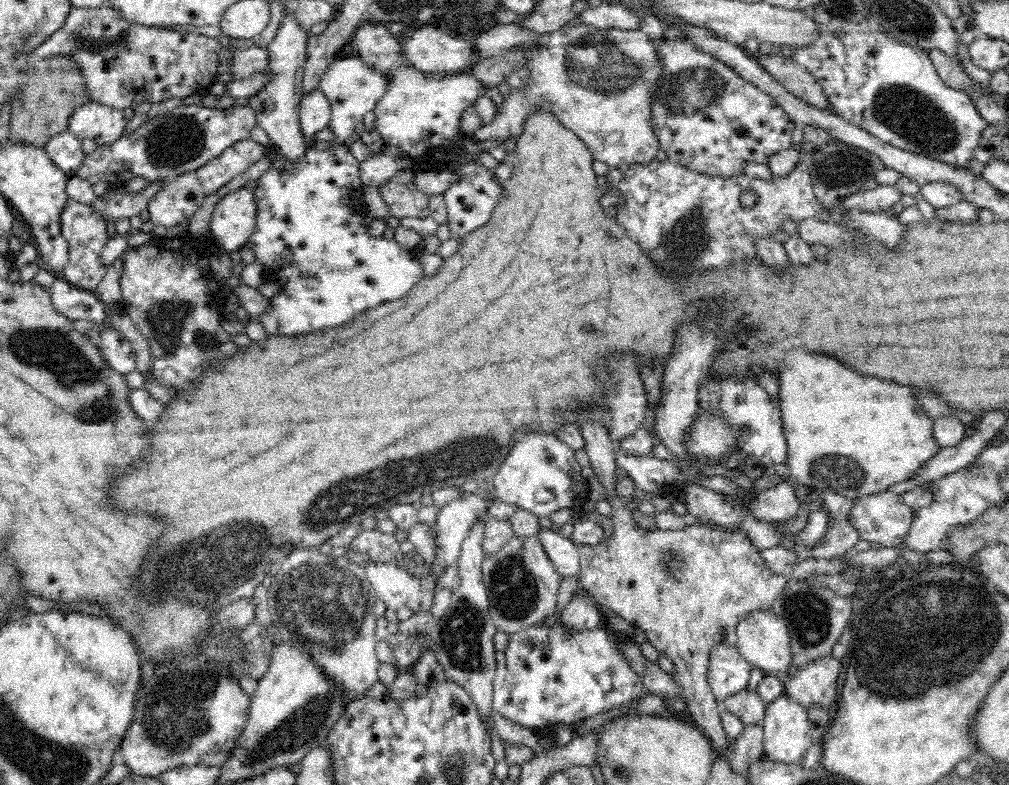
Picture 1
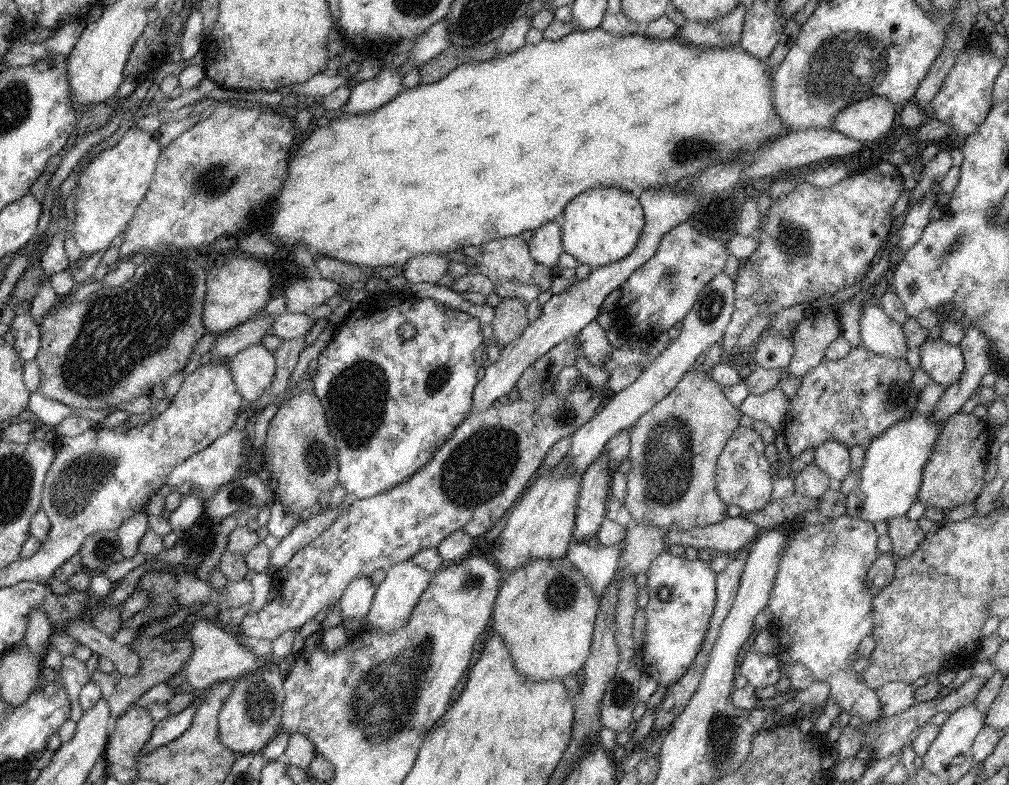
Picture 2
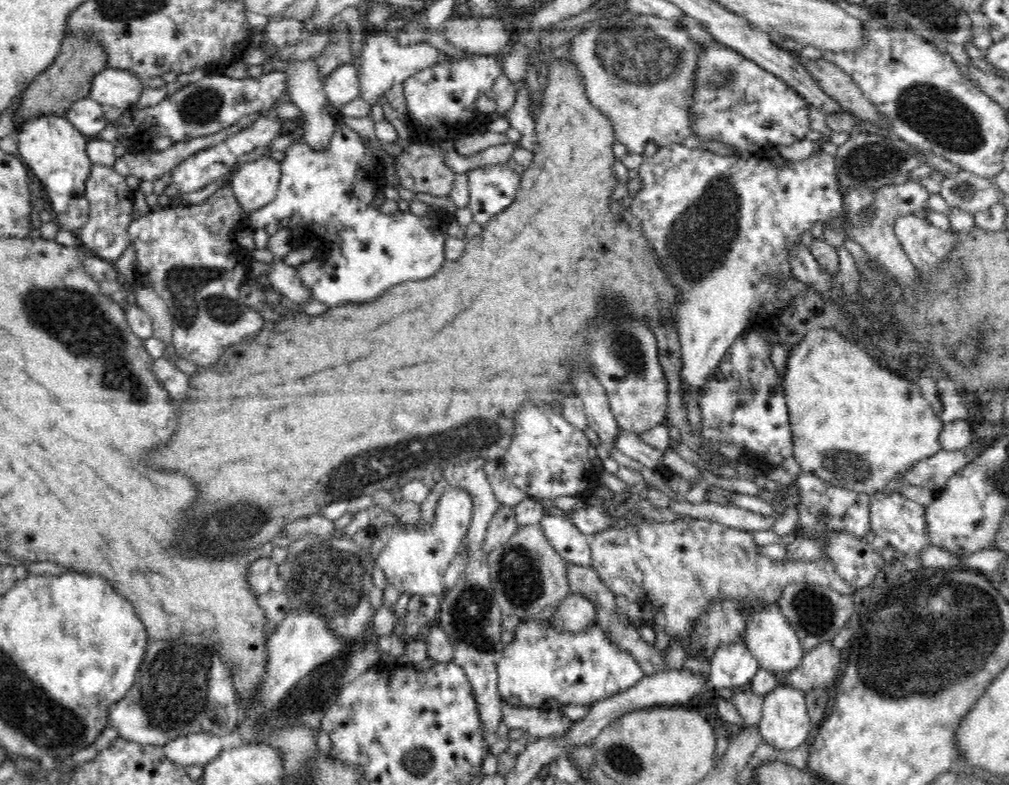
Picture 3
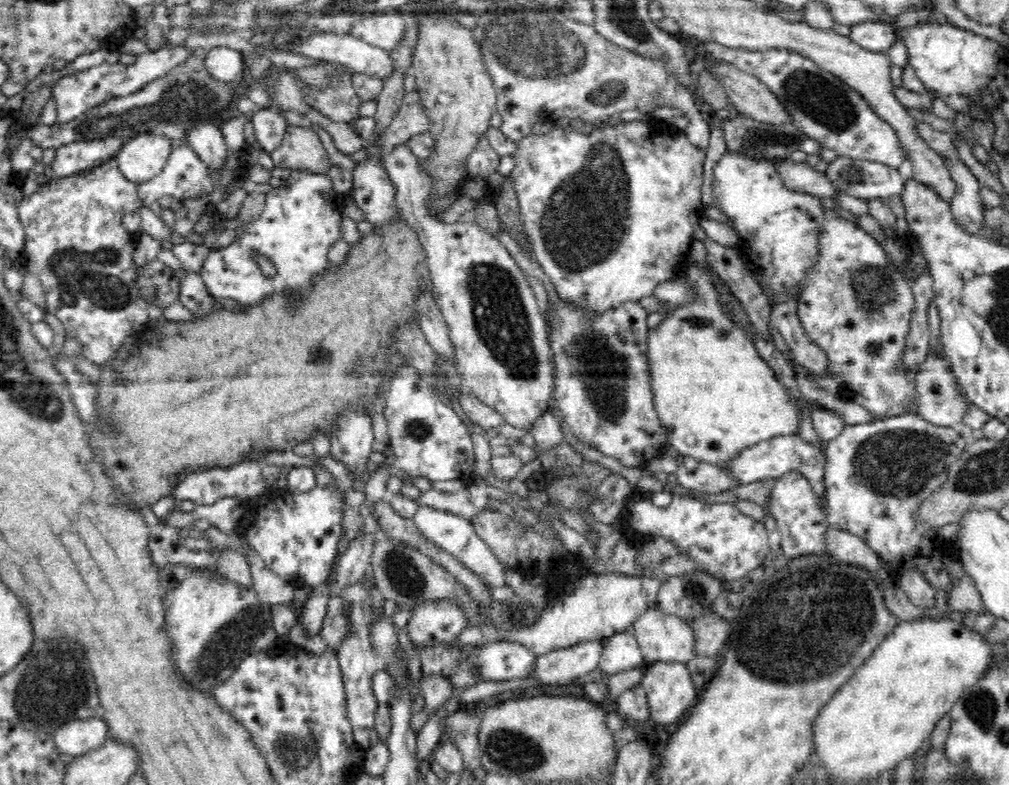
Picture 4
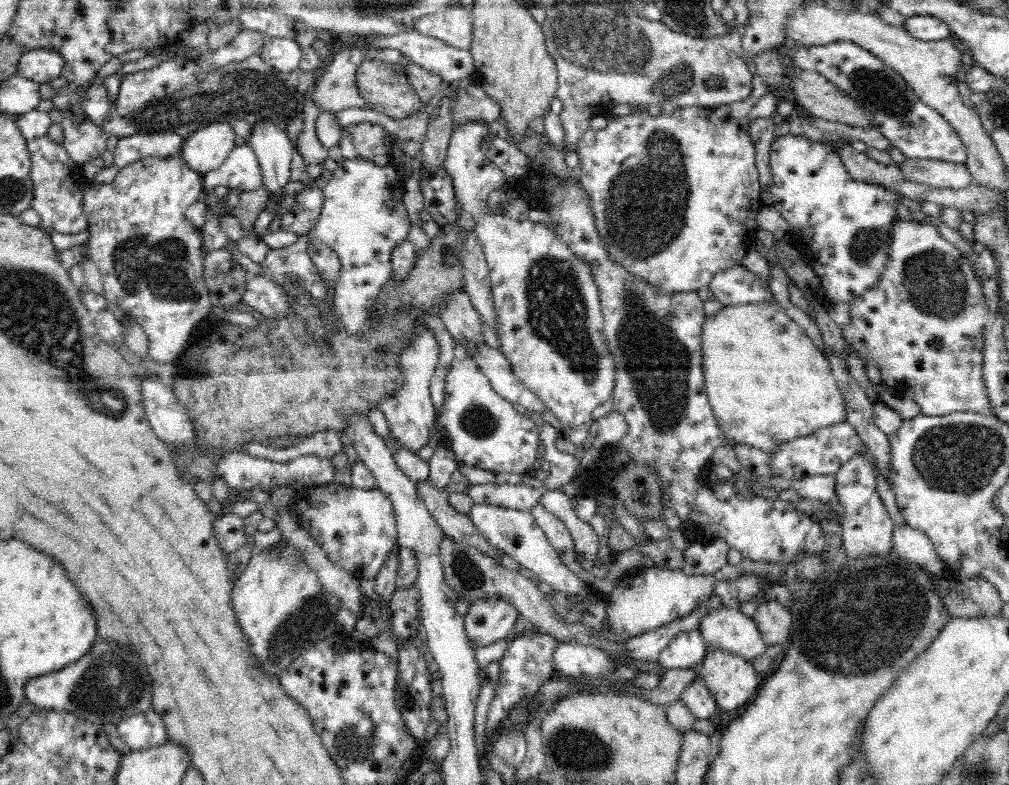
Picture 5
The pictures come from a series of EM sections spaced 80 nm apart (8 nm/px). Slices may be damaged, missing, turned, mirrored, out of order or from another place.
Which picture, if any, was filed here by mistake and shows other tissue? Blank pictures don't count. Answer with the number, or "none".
2

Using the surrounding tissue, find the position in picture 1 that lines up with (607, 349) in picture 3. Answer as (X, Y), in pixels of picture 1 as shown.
(591, 362)

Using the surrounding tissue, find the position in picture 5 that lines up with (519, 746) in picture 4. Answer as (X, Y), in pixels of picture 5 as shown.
(580, 741)

